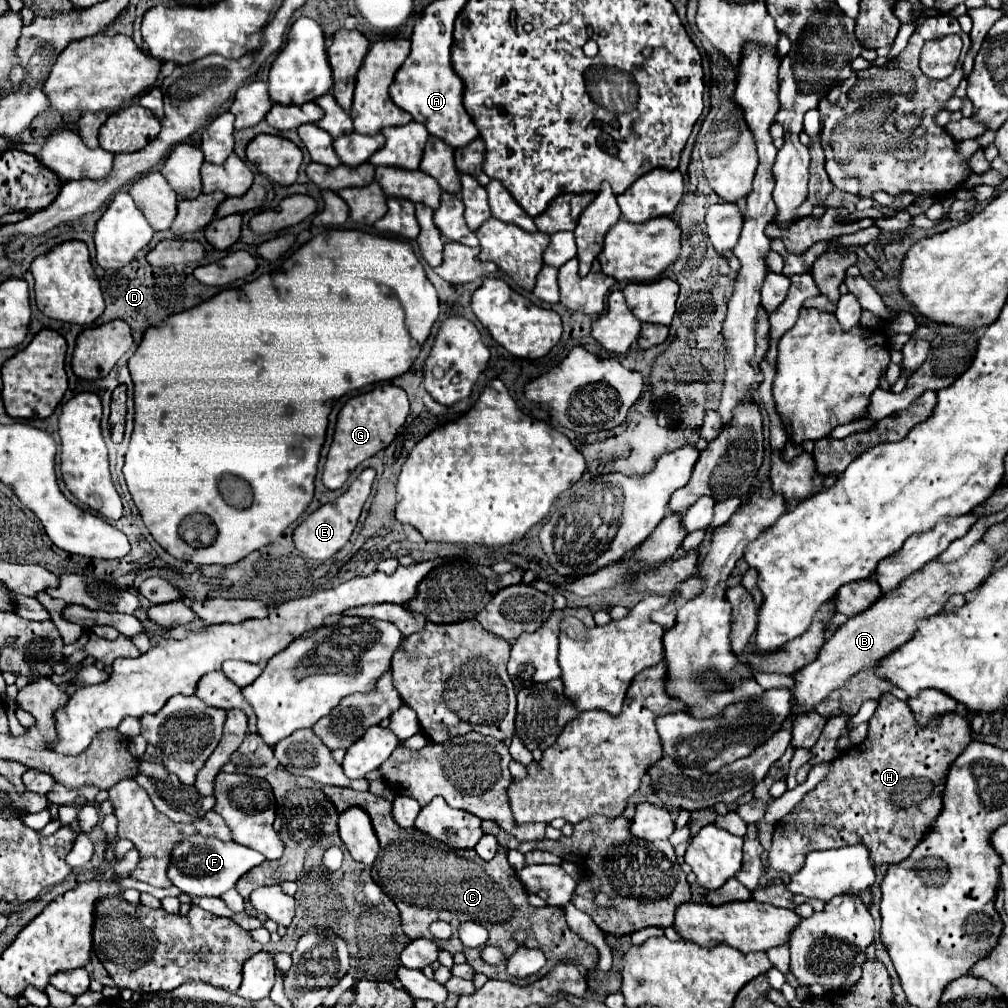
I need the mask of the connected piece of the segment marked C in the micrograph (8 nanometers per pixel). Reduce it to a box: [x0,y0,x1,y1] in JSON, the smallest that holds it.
[322,787,598,969]

